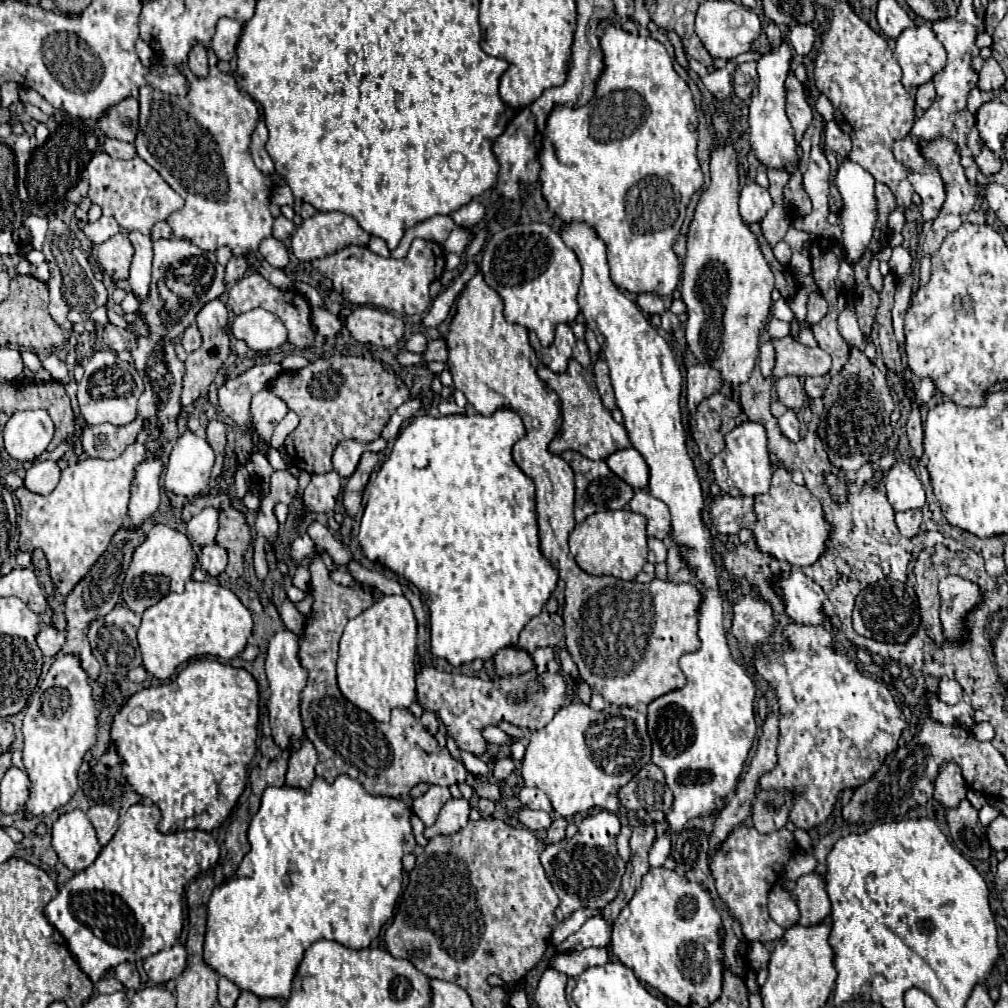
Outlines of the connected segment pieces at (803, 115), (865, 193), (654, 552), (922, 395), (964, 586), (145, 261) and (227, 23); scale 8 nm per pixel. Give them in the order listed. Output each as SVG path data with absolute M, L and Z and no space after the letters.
M790 72L788 80L786 80L786 88L788 88L788 98L786 98L786 112L790 116L790 122L794 126L796 132L796 142L802 140L802 134L806 132L808 124L812 122L812 110L806 102L804 96L804 88L802 84L796 80L796 76Z
M844 160L838 168L836 180L834 184L838 186L844 206L842 206L842 244L844 244L844 254L846 260L856 262L860 260L860 256L864 254L870 238L872 238L872 230L874 230L874 222L876 222L876 198L874 198L874 178L860 168L856 162L852 160Z
M656 538L648 540L648 562L666 562L666 546Z
M922 378L920 382L918 382L918 404L922 406L922 404L926 404L930 398L932 398L932 394L934 394L934 382L932 382L932 378Z
M946 576L940 582L940 620L948 640L962 638L964 614L980 602L980 588L960 576Z
M132 230L128 232L134 247L134 256L130 266L130 278L128 282L132 284L132 292L136 296L144 296L148 294L148 286L150 286L150 268L152 268L152 240L150 236Z
M220 18L216 24L216 34L212 38L212 50L220 60L236 58L236 44L242 34L242 24L232 18Z

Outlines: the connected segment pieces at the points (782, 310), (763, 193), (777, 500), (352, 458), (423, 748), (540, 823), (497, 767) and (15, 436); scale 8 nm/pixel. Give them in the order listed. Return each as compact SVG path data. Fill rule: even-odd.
M780 298L780 300L776 300L772 304L772 316L778 318L778 320L784 320L784 322L794 320L794 314L792 314L792 310L790 310L790 306L788 306L788 302L784 298Z
M750 182L740 192L740 216L744 222L760 222L766 212L772 208L772 198L766 188L756 182Z
M784 466L774 470L768 492L754 498L753 510L742 518L741 527L752 530L762 552L794 566L814 564L826 552L826 538L830 538L832 530L820 500L806 486L798 486L792 480L792 472Z
M378 438L374 442L368 442L368 444L362 444L362 442L356 442L356 440L346 440L346 442L340 442L334 450L334 456L332 456L332 462L334 462L334 470L342 476L342 478L350 478L362 458L362 454L366 452L374 452L374 454L380 454L382 450L386 448L386 440L384 438Z
M312 556L308 560L310 570L310 592L314 594L312 612L306 616L306 628L300 642L300 664L308 672L308 684L300 696L300 712L304 722L306 738L318 750L318 766L316 774L334 780L338 774L348 774L358 780L368 794L374 796L406 796L416 784L468 784L474 790L476 776L466 770L466 766L456 760L448 748L438 746L436 738L422 726L420 718L416 718L406 708L392 710L390 724L382 726L370 714L356 708L350 700L342 696L336 684L336 658L338 658L338 642L344 626L350 618L356 618L366 608L374 604L370 592L360 592L354 588L346 588L336 584L330 578L320 556ZM388 746L392 750L392 758L388 758Z
M522 808L518 812L518 822L524 824L528 830L546 830L552 824L552 818L550 818L550 814L542 812L542 810Z
M510 756L500 758L500 760L494 764L494 768L492 768L490 780L492 780L492 782L502 782L502 780L506 780L506 778L512 774L512 770L514 770L512 758L510 758Z
M44 410L16 412L2 430L4 450L20 462L34 462L48 448L52 436L54 424Z

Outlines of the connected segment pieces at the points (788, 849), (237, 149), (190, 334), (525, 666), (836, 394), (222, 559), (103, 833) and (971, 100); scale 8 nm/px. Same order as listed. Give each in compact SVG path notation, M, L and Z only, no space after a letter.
M742 824L730 832L726 842L722 842L720 850L710 858L710 870L716 880L718 894L732 912L732 916L740 920L744 936L752 942L774 942L784 934L784 928L780 928L768 916L766 896L794 852L796 840L786 828L770 834L758 834L754 826Z
M186 64L178 66L178 72L188 80L188 92L184 96L168 96L160 90L154 90L152 86L142 86L140 130L134 142L136 152L186 200L184 208L166 220L176 238L186 238L208 252L214 252L224 244L232 250L232 254L252 252L264 238L272 236L274 222L268 210L272 180L254 166L248 152L250 134L260 118L256 102L238 88L232 74L222 74L218 68L210 68L206 78L190 74L190 68Z
M192 324L192 326L184 332L182 346L184 346L186 352L194 352L194 350L198 350L198 346L202 346L202 334L198 334L198 326Z
M514 646L498 650L498 654L494 654L494 658L492 658L492 664L494 664L494 672L498 678L526 674L526 672L534 670L532 656L526 650L520 650Z
M850 348L848 362L844 368L830 380L822 402L822 414L818 416L818 438L830 458L830 462L844 470L856 472L866 462L876 462L882 456L886 440L892 436L890 414L894 410L892 396L888 388L872 388L874 378L880 370L864 356L860 348Z
M212 542L212 544L202 548L202 560L200 560L200 564L202 564L202 568L210 576L218 576L220 572L224 572L226 560L228 560L226 550L222 550L222 546L218 546L216 542Z
M92 806L88 810L88 818L96 830L98 842L104 846L110 842L110 838L114 836L116 828L118 828L118 812L110 806Z
M973 88L968 94L968 112L976 114L976 110L984 104L984 102L990 101L993 99L992 92L984 92L980 88Z

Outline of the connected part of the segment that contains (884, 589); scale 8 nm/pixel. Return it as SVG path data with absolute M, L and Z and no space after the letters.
M890 578L868 584L866 588L862 588L862 592L856 598L852 620L854 620L854 630L860 636L876 638L880 642L906 642L914 634L920 622L918 598L914 594L914 588Z

